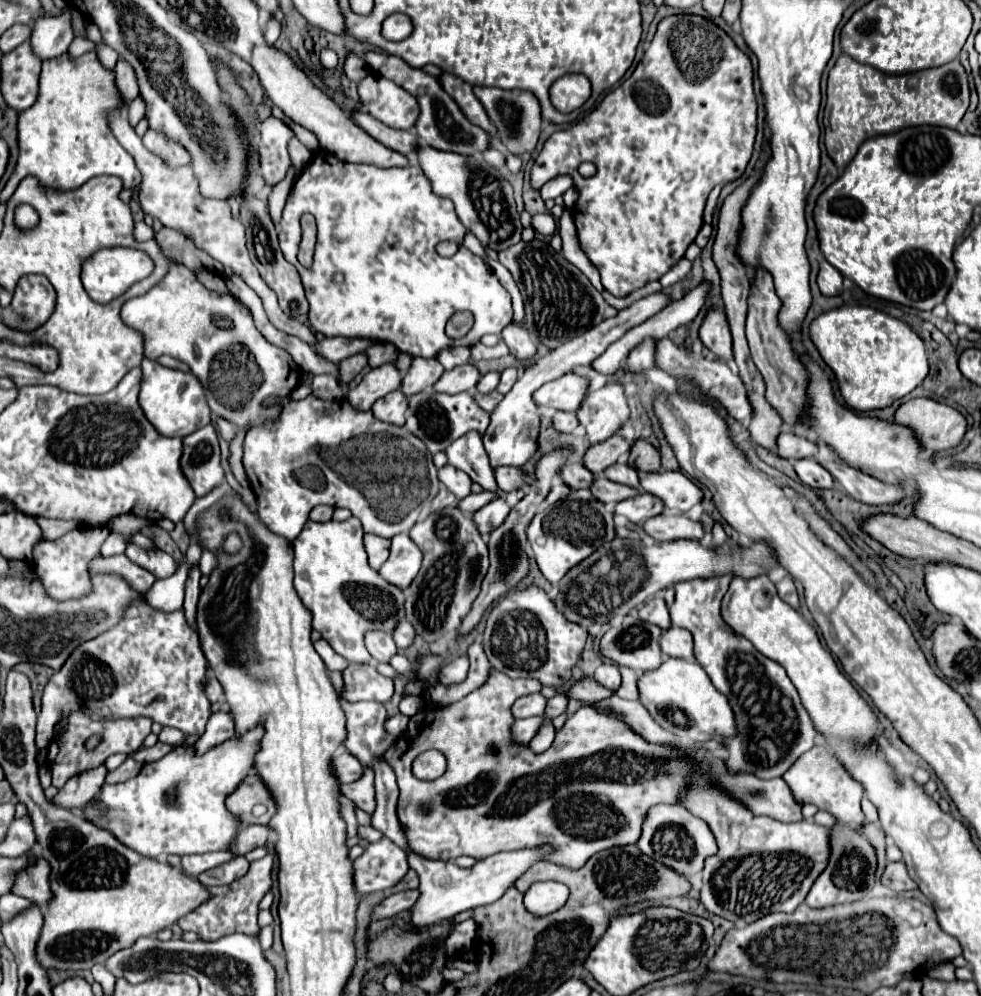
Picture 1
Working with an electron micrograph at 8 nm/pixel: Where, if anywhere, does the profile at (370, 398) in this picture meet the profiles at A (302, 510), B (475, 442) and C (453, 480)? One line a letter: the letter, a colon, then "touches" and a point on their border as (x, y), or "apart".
A: touches (355, 407)
B: apart
C: apart

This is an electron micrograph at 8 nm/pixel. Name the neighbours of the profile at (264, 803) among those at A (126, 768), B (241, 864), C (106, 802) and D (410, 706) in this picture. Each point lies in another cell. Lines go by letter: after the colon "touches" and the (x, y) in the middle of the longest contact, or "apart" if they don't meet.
A: apart
B: apart
C: touches (231, 794)
D: apart

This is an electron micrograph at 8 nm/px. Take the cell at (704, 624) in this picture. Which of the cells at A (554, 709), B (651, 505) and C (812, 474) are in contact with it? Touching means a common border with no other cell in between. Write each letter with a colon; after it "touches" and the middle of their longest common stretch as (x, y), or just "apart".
A: apart
B: apart
C: apart

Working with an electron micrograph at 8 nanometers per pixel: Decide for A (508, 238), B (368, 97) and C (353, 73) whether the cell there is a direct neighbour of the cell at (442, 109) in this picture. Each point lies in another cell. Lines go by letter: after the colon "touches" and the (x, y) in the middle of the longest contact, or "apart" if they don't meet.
A: touches (448, 150)
B: touches (404, 89)
C: touches (366, 62)

